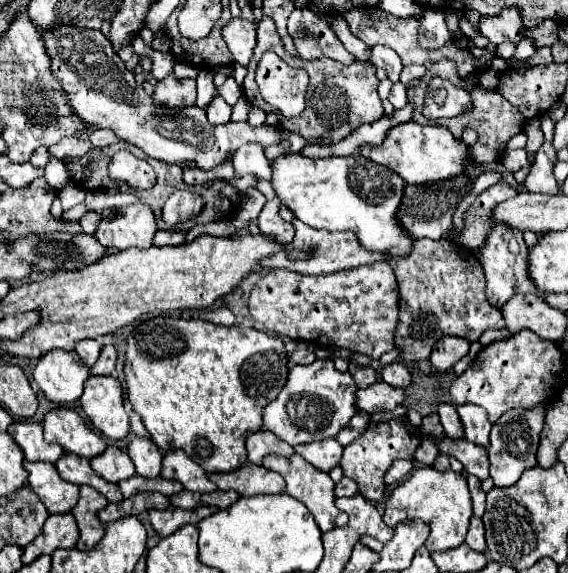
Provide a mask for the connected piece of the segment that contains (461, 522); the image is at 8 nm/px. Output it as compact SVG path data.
M421 467L413 471L407 481L399 483L393 489L393 493L387 499L383 521L389 527L395 527L397 523L407 519L421 519L431 527L431 535L425 547L429 551L447 551L459 547L465 541L471 515L473 515L471 497L469 497L467 481L461 473L455 473L451 469L437 471L433 467Z

